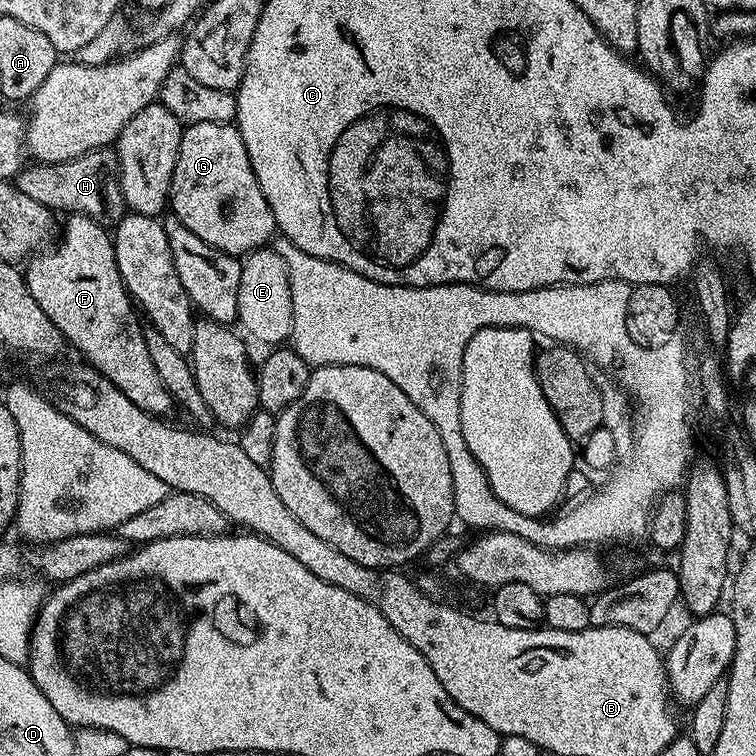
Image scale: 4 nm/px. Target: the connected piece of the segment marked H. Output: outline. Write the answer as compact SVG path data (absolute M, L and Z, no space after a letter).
M111 147L98 148L94 152L87 152L78 158L70 158L66 162L54 162L53 164L41 164L32 162L21 167L14 183L34 202L42 202L42 206L52 209L53 213L75 214L77 216L89 216L105 226L115 226L126 214L122 190L120 189L120 163L115 151Z

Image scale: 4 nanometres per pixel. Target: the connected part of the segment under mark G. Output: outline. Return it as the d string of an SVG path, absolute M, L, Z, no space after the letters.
M198 122L183 129L172 175L170 212L180 219L186 230L194 230L202 242L237 258L265 247L273 239L272 232L277 231L274 214L262 194L262 186L258 186L258 178L254 178L246 146L235 123Z

